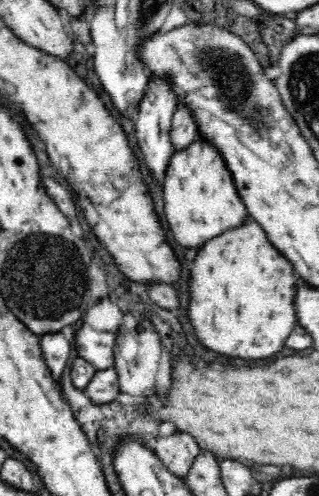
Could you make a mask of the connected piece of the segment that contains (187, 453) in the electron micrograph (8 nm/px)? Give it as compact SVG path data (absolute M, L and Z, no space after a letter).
M176 433L163 438L156 438L155 453L162 465L169 469L170 473L178 477L186 477L196 455L201 449L196 445L192 437L186 433Z

